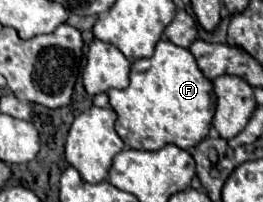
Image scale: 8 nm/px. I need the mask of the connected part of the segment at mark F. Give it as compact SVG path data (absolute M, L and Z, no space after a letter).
M167 39L155 47L155 55L137 59L131 65L131 83L127 89L107 91L111 107L117 111L115 131L131 149L157 151L169 143L191 149L207 137L215 115L213 83L201 73L189 49Z

